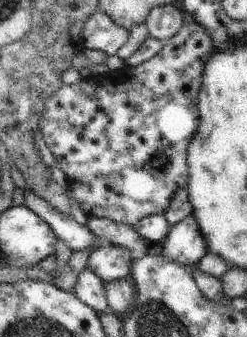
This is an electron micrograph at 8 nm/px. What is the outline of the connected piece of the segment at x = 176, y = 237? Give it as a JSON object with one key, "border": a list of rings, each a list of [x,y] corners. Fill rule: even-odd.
{"border":[[[190,214],[170,230],[163,243],[162,256],[191,270],[206,255],[206,240],[196,218]]]}

